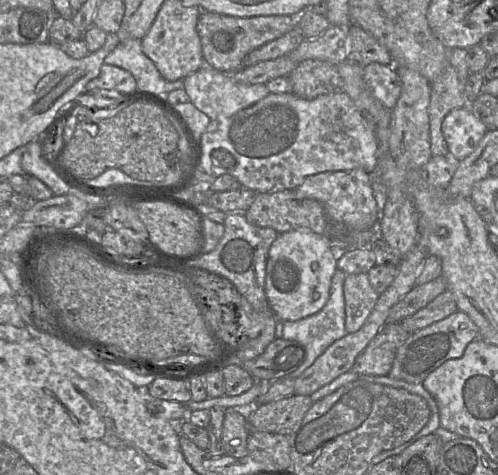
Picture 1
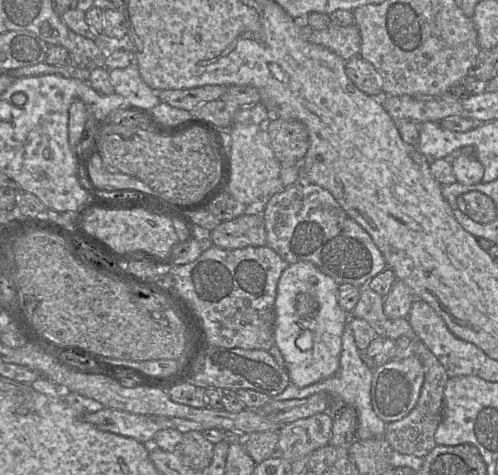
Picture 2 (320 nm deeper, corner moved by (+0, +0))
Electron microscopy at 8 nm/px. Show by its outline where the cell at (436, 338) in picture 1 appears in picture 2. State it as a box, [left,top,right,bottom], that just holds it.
[371,355,424,423]

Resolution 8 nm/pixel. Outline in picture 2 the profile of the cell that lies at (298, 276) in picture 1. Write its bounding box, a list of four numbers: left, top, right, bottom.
[275,261,350,387]

